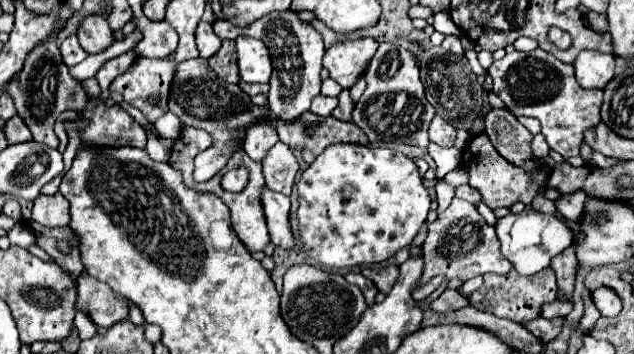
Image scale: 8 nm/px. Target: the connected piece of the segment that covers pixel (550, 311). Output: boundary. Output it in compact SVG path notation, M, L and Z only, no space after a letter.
M556 300L556 302L546 302L546 306L542 306L542 318L558 318L558 316L566 316L572 310L572 302L566 300Z

